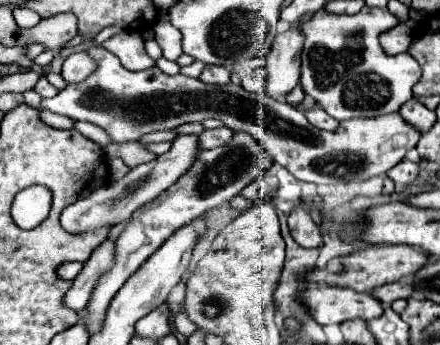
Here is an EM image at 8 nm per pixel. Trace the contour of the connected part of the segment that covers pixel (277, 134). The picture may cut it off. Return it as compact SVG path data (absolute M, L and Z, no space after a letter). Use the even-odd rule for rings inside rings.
M91 46L87 54L97 62L97 70L83 82L69 84L55 98L41 100L37 110L49 110L73 120L85 120L101 126L117 144L139 140L143 134L155 130L173 130L187 122L217 118L231 130L251 134L267 156L287 168L297 180L313 184L341 184L385 174L403 160L405 152L411 150L421 136L399 114L351 118L341 122L335 132L327 132L309 124L303 112L289 104L267 100L267 96L251 94L235 84L211 86L183 74L167 76L157 66L131 72L123 68L119 58L103 46ZM139 100L141 110L135 108Z

